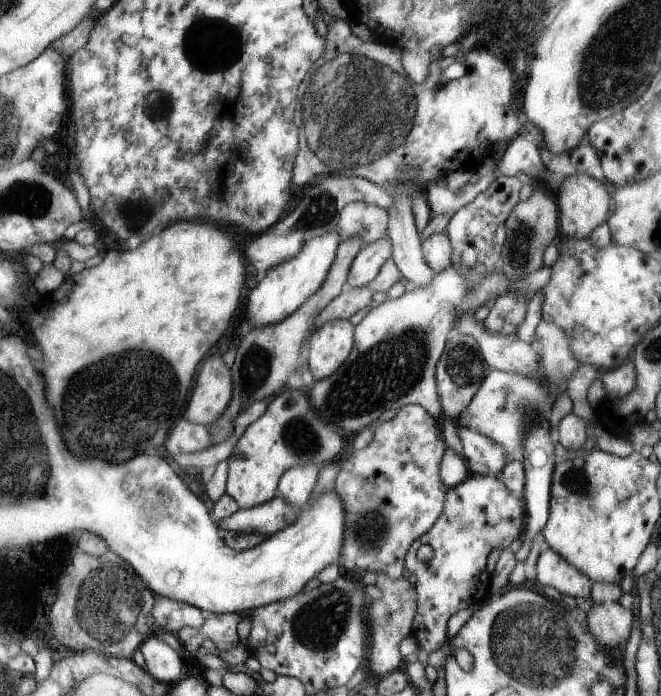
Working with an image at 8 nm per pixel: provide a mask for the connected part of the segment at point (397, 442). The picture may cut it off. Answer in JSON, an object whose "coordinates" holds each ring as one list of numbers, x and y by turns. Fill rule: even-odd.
{"coordinates":[[420,405,400,407,395,418,376,427,374,438,368,446,355,449,341,462,335,490,343,504,345,525,337,561,348,572,362,576,364,572,372,571,399,579,404,569,406,570,405,556,409,546,427,533,442,514,444,497,449,487,442,483,439,472,447,444,436,424,435,418]]}

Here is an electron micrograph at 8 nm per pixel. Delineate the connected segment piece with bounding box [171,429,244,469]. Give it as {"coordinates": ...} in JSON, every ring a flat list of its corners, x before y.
{"coordinates":[[244,429,235,430,228,439,220,444,215,444,196,452,180,452,180,454,171,455,173,459,182,467,193,466,203,469,229,458,236,445,238,438,243,435]]}

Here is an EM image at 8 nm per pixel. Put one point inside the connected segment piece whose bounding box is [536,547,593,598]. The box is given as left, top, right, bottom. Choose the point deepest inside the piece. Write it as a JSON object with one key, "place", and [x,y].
{"place":[552,570]}

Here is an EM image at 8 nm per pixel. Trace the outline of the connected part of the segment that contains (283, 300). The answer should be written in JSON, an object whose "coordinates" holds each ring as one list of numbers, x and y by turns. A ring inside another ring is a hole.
{"coordinates":[[335,229,321,237,314,237,303,244,299,254,285,263,272,267,260,280,248,298,246,328,262,328,281,323,310,298,326,280,329,268,334,262,339,234]]}

